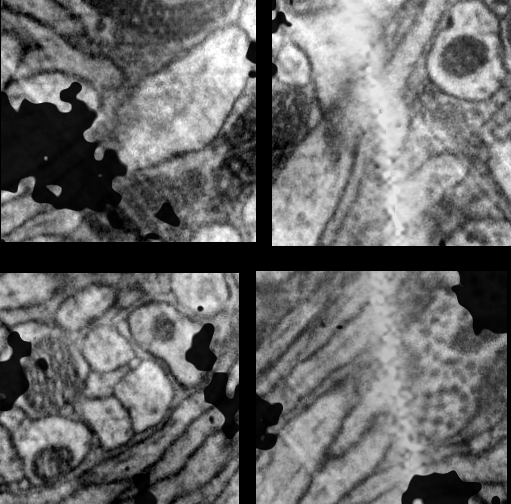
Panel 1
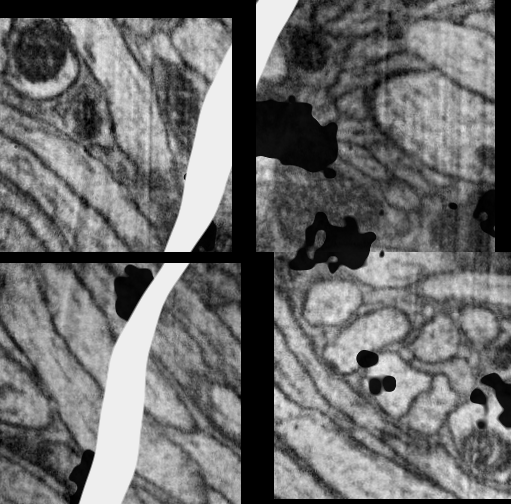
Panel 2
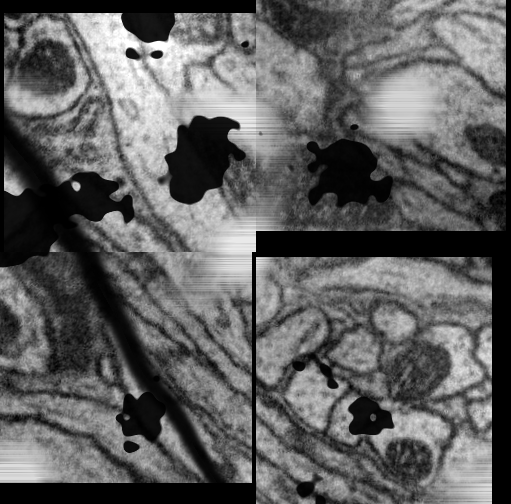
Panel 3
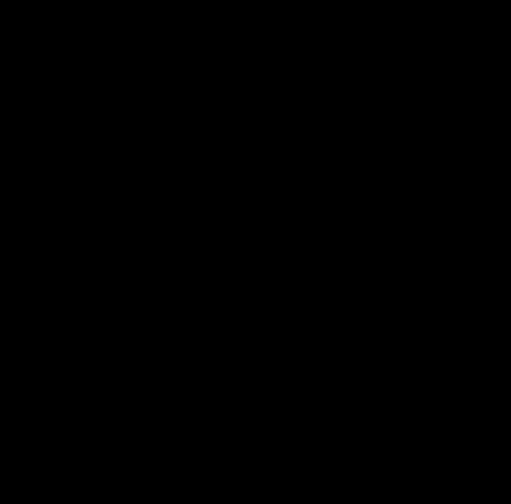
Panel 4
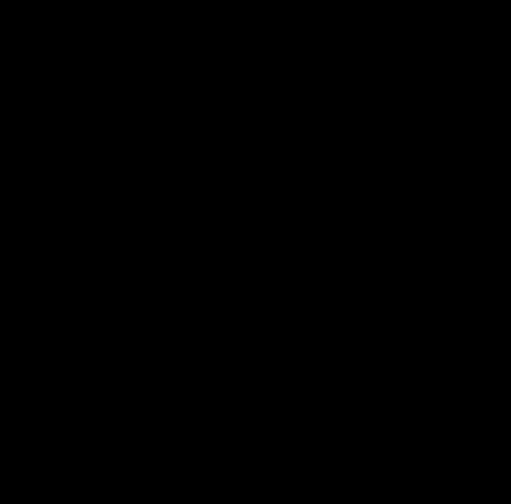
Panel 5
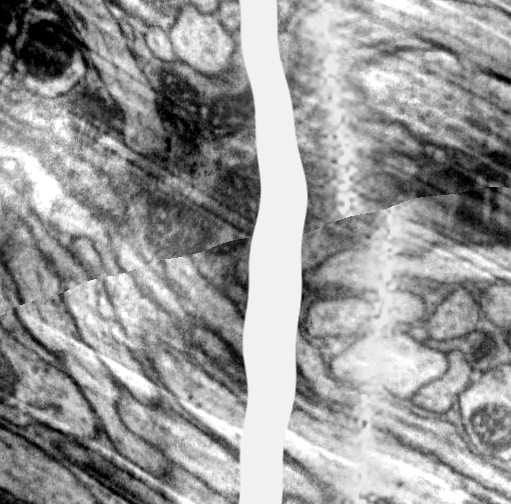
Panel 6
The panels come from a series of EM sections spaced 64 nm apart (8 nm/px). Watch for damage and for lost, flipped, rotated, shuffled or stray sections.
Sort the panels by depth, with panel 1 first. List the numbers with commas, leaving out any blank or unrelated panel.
1, 3, 2, 6

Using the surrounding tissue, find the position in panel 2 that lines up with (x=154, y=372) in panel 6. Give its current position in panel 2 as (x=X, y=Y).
(x=166, y=376)

